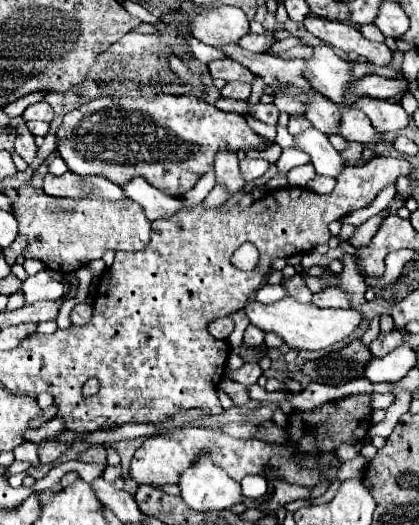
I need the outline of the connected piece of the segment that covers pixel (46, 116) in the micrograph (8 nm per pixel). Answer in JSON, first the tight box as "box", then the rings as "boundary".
{"box":[23,101,53,121],"boundary":[[[41,101],[41,103],[35,103],[35,105],[29,105],[27,109],[25,109],[25,113],[23,113],[23,119],[25,121],[31,121],[31,119],[39,119],[39,121],[51,121],[53,119],[53,107],[49,105],[49,103],[45,103],[45,101]]]}

